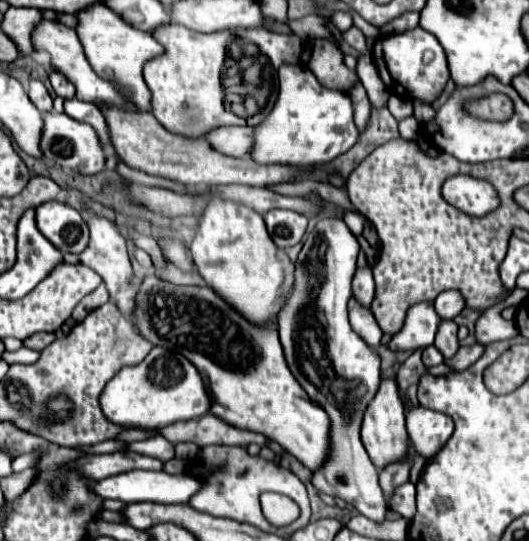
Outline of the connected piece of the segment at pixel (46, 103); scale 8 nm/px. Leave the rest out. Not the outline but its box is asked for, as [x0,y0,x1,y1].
[29,81,53,113]

